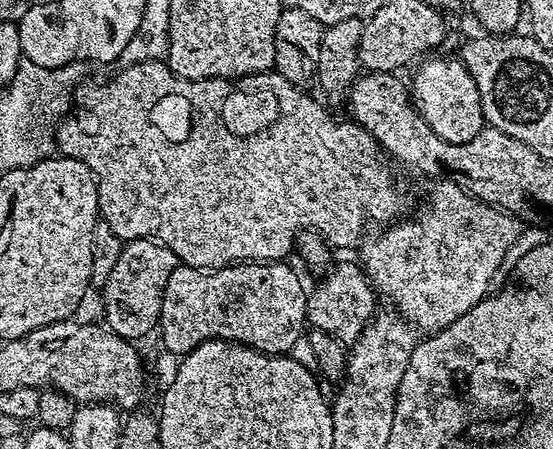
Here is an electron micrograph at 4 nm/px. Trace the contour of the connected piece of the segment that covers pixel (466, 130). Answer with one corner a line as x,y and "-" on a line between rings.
436,57
425,58
419,64
421,67
417,69
416,76
412,81
410,80
412,106
442,141
469,142
486,126
482,113
482,101
478,97
478,85
474,85
474,77
470,77
470,73
459,58
432,58

